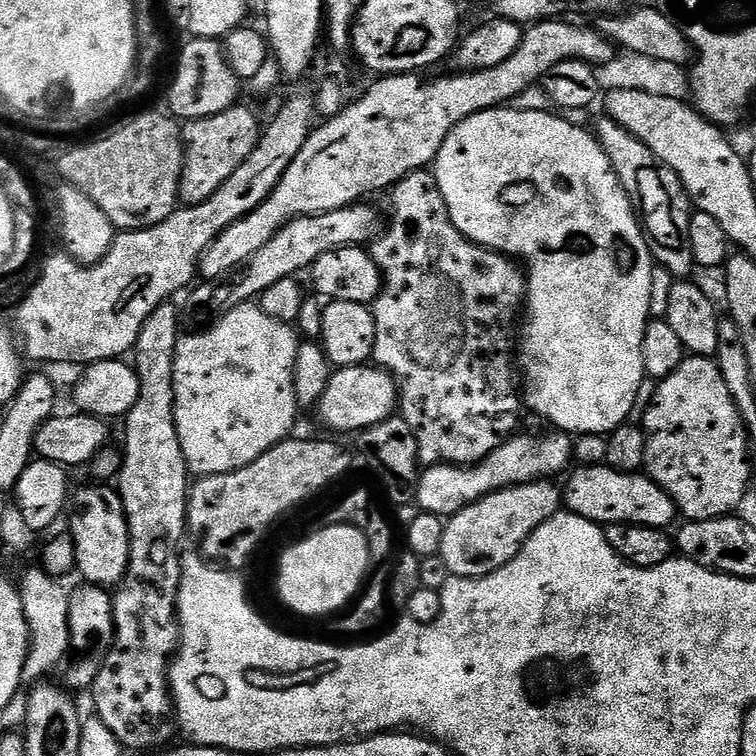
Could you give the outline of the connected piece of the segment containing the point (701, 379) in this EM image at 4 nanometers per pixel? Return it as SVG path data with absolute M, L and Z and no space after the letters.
M689 355L665 380L655 385L652 405L644 412L642 427L647 436L644 468L674 503L685 521L730 516L737 511L750 487L752 468L748 465L749 436L739 410L730 396L717 361L707 356Z

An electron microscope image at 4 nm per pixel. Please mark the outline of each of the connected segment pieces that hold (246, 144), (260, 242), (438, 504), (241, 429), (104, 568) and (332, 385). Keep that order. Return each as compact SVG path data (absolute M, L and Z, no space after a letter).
M228 108L222 114L189 120L183 125L184 169L180 179L180 204L201 204L250 158L250 150L260 141L262 120L248 108Z
M553 18L551 20L541 20L533 23L527 29L522 38L522 42L518 46L518 50L514 50L514 54L510 54L510 58L506 58L506 62L498 62L498 66L490 66L489 68L478 68L474 72L465 72L463 70L457 71L457 76L436 76L433 80L424 80L420 84L420 76L415 72L401 72L399 74L384 74L376 80L356 101L349 103L342 111L336 116L327 117L323 121L324 125L313 127L311 134L306 138L306 142L302 146L302 150L298 150L298 158L294 158L294 162L290 162L290 170L286 170L286 174L278 182L278 186L270 194L270 198L266 202L262 202L262 206L258 206L258 210L250 210L250 214L246 214L238 222L234 222L226 230L222 230L222 234L218 234L216 241L207 248L204 256L200 259L200 267L198 269L199 275L205 281L215 282L224 279L233 270L239 269L241 266L248 263L248 259L254 254L258 254L258 250L262 250L262 246L266 246L266 242L270 242L270 238L274 238L274 234L281 228L283 224L288 223L290 220L296 220L299 216L316 216L320 212L333 212L334 210L342 210L349 208L351 204L359 204L371 192L380 192L391 190L395 188L400 180L405 180L406 177L412 172L418 172L427 169L429 165L435 161L438 150L442 150L442 142L446 142L446 138L450 134L450 130L454 130L454 126L458 126L466 118L470 118L474 114L484 112L487 108L499 108L501 106L511 105L514 97L522 94L522 90L527 88L537 87L543 81L544 75L552 69L558 62L566 62L567 60L584 60L586 63L593 66L608 63L614 57L614 48L611 43L606 39L603 32L597 30L595 27L583 28L580 24L567 24L564 18Z
M548 430L545 436L540 437L520 435L509 436L502 446L498 446L498 450L494 450L477 464L434 464L425 467L420 473L420 485L415 498L419 511L447 518L467 504L489 496L491 492L519 484L533 484L536 480L556 478L559 472L569 471L568 463L573 463L574 460L574 440L569 433Z
M256 302L240 304L217 324L181 335L174 354L174 402L178 409L182 454L193 477L238 470L262 458L266 450L293 435L292 427L298 413L294 362L300 346L297 329L286 322L278 322L278 318L270 318Z
M92 486L96 488L80 488L74 492L74 508L76 513L72 516L72 529L70 535L76 551L76 572L84 575L83 579L90 584L101 586L115 586L128 569L130 558L130 538L128 537L128 520L124 517L124 503L119 491L112 486Z
M375 366L341 368L333 371L318 405L320 420L336 432L359 434L365 428L381 424L393 415L398 408L398 385L391 372Z

